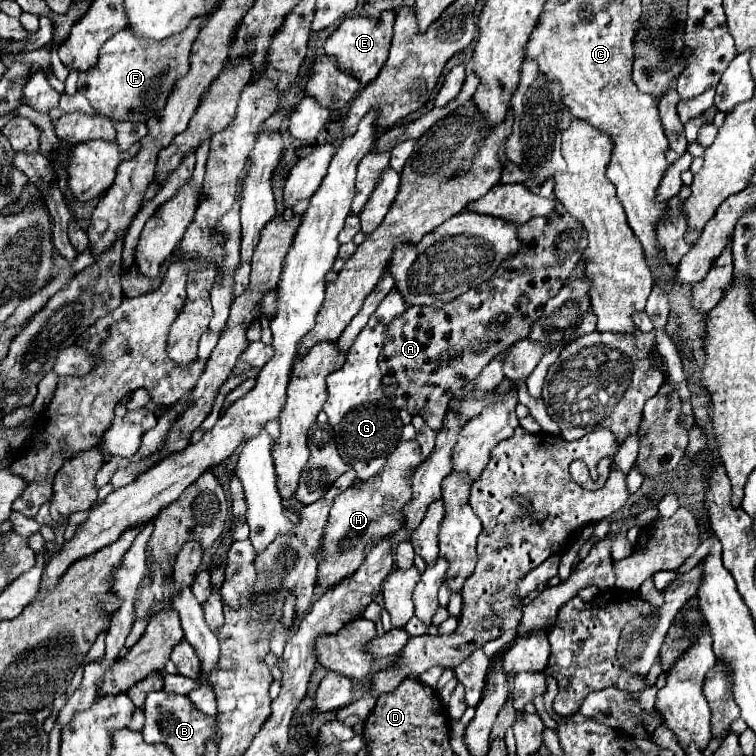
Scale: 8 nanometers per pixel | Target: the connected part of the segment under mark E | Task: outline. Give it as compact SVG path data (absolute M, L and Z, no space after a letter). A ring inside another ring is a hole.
M391 10L383 12L379 18L371 18L371 16L345 18L341 22L341 26L325 40L323 50L325 50L325 54L337 56L337 62L343 70L357 76L359 82L367 84L373 78L377 78L379 70L383 68L383 64L387 60L391 36L393 36L393 20L395 20L395 14Z

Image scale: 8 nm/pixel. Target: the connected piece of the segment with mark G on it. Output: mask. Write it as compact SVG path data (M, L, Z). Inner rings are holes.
M393 288L385 296L385 300L377 306L373 316L369 318L367 326L359 332L353 346L347 352L345 364L327 376L327 390L329 398L323 406L323 412L329 418L329 424L335 430L335 442L339 448L341 458L353 466L357 478L367 480L377 476L385 470L385 460L389 452L401 440L403 422L399 418L399 410L389 404L383 386L381 386L381 372L377 366L377 358L381 354L381 346L385 344L389 324L407 310L407 302L403 300L401 292Z

